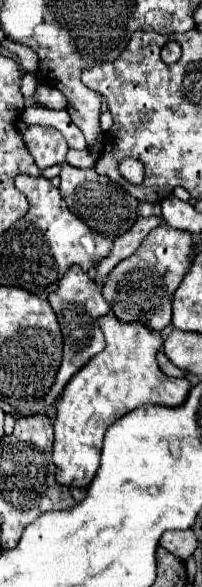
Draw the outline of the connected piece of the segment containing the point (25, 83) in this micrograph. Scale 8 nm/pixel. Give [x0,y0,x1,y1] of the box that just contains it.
[20,73,37,97]

